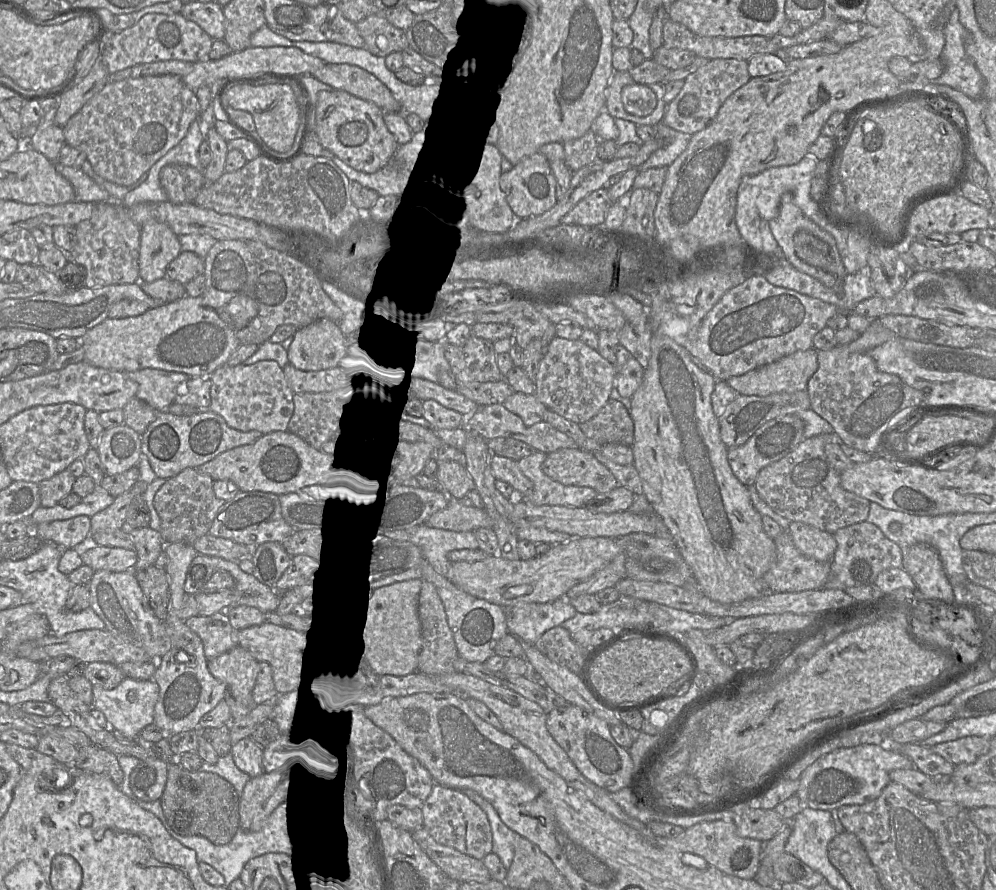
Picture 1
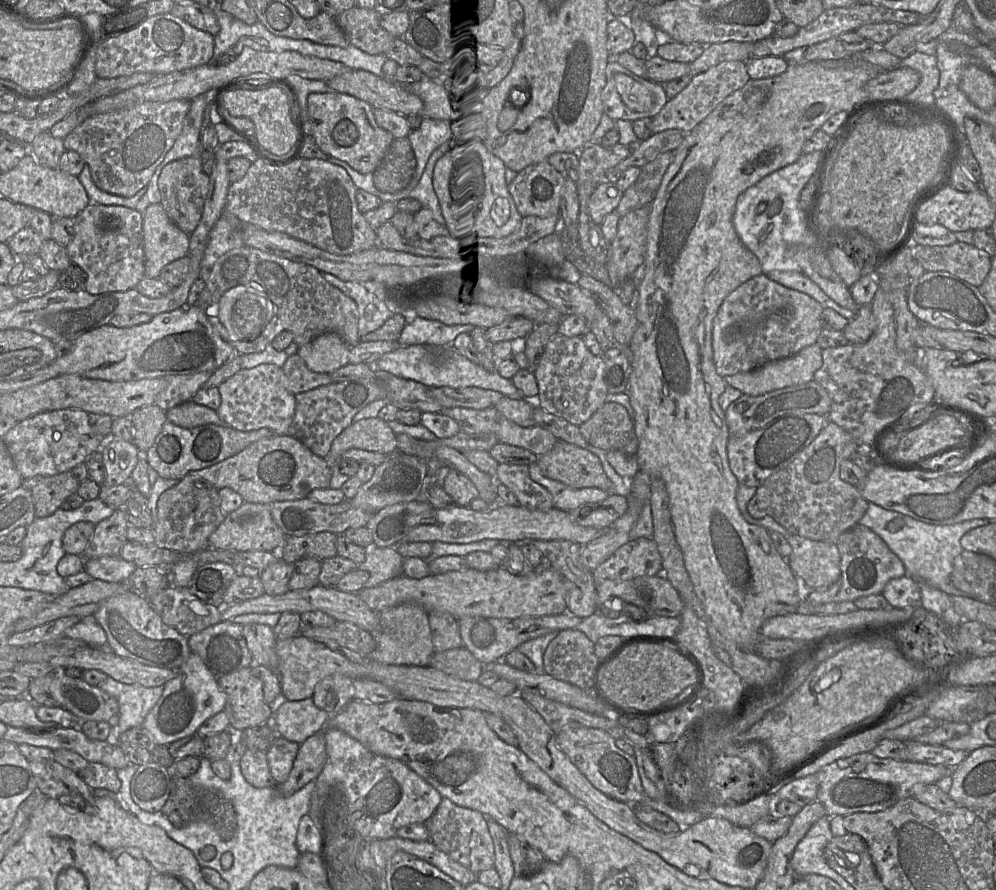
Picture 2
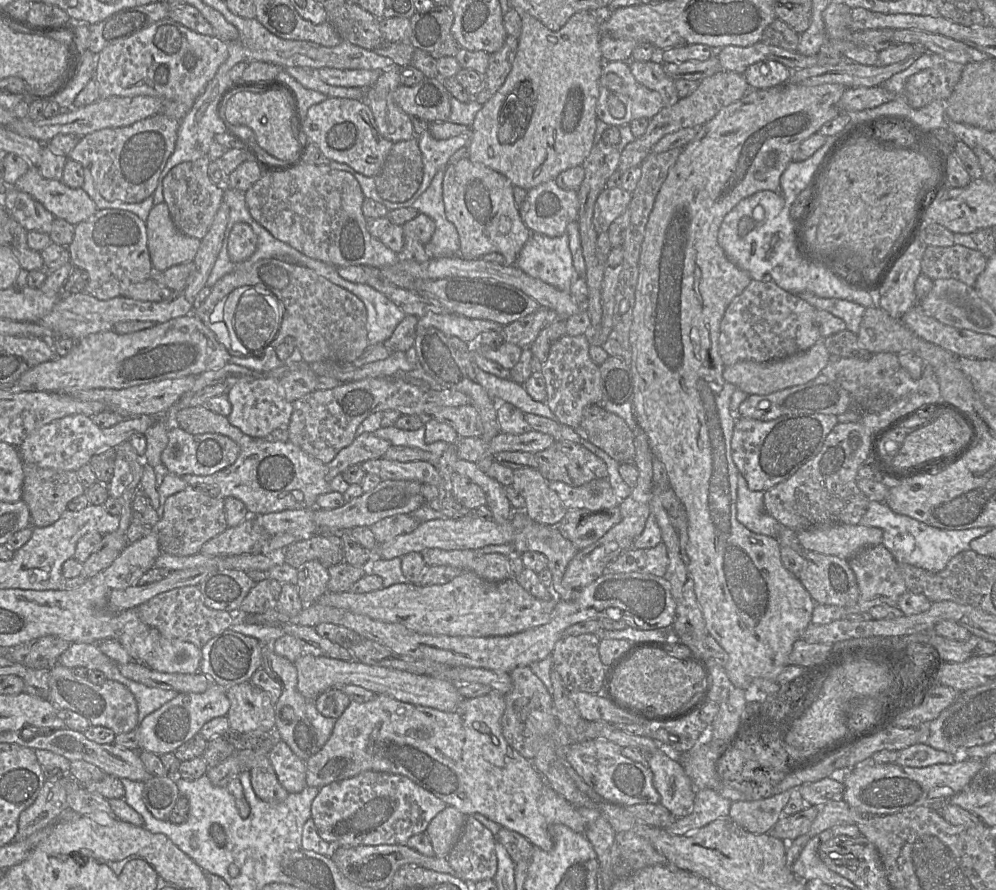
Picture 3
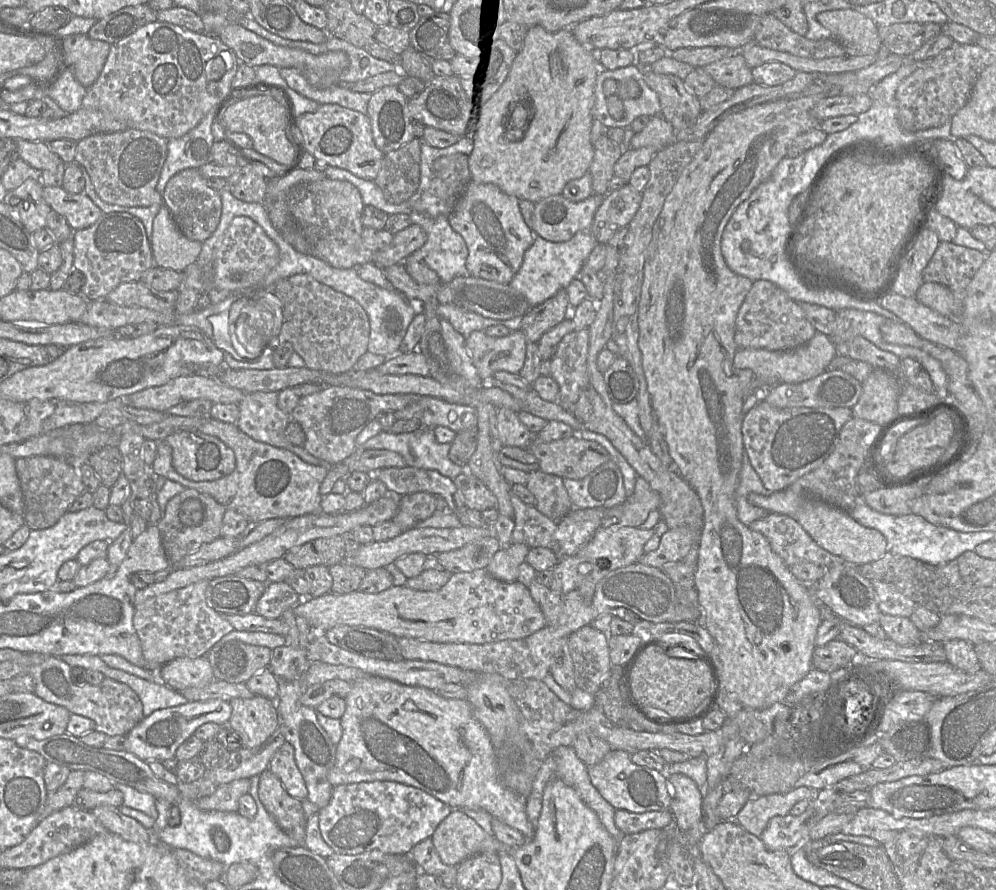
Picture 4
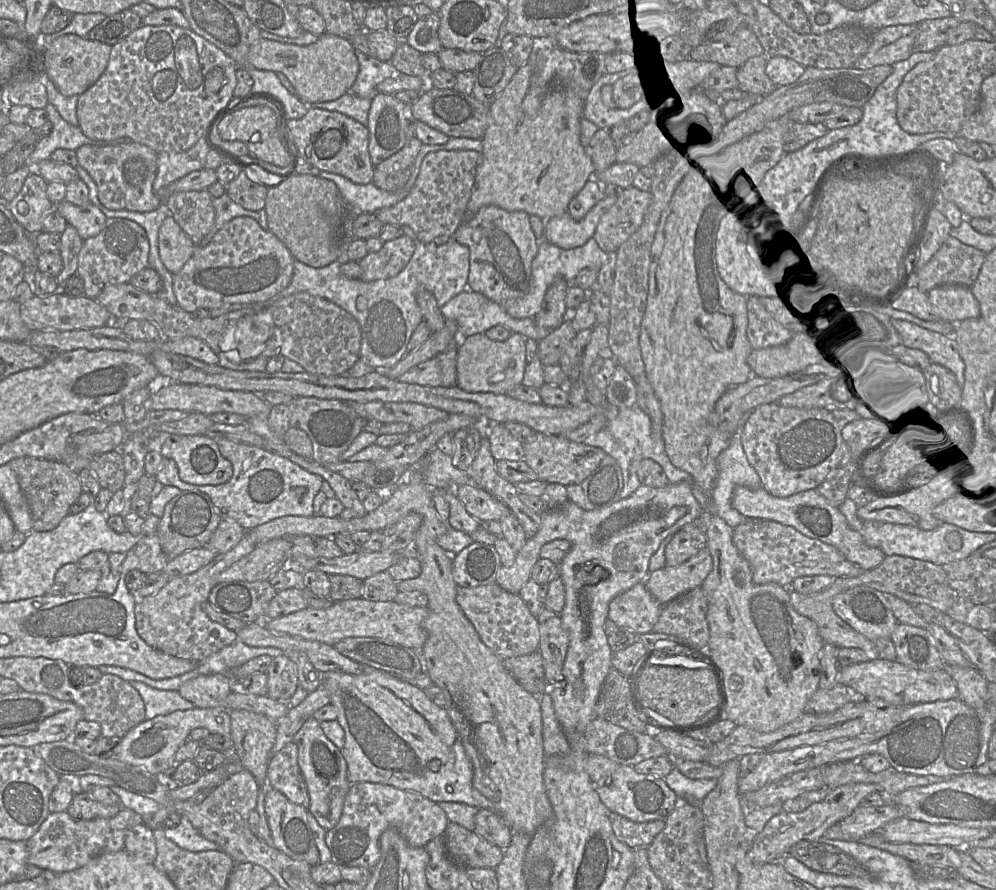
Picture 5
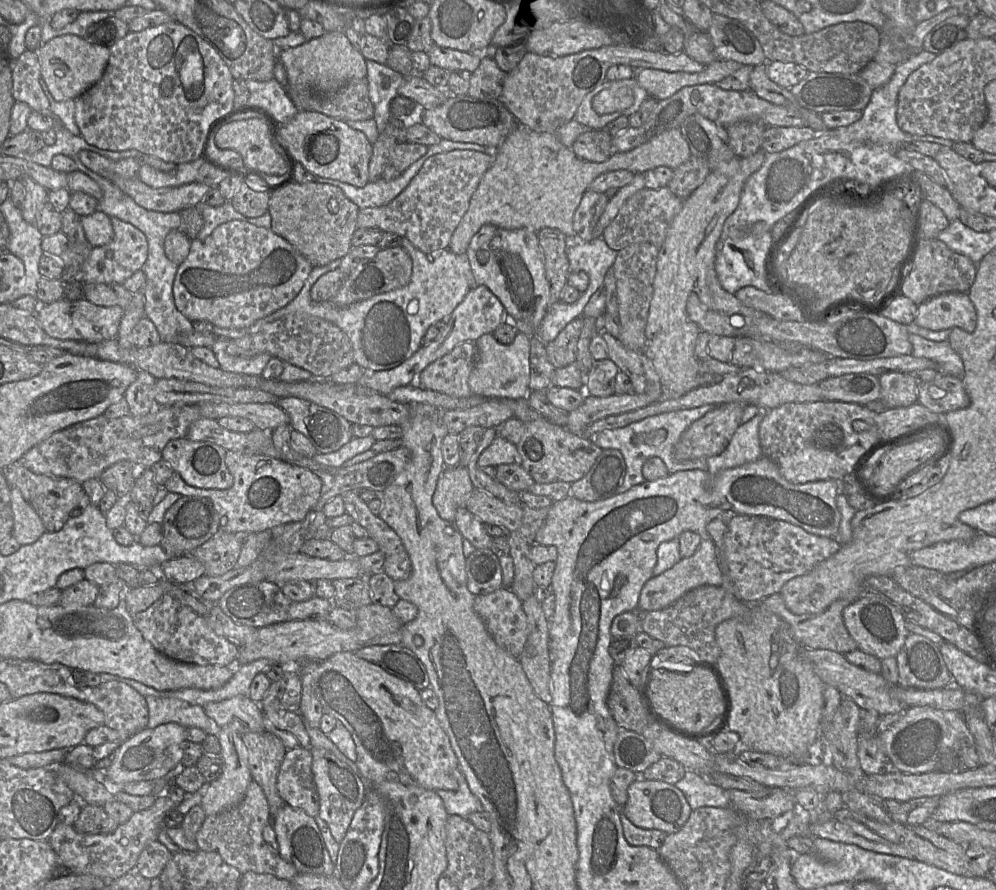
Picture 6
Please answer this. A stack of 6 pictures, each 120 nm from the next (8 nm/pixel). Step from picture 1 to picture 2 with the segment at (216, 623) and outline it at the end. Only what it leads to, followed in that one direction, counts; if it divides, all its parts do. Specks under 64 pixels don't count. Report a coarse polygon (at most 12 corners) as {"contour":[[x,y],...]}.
{"contour":[[222,620],[188,637],[216,679],[254,664],[242,626]]}

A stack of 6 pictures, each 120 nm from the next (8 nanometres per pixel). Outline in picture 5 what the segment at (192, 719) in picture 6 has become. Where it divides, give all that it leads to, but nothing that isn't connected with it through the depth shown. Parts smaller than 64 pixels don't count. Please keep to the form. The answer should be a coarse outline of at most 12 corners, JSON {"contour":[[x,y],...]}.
{"contour":[[129,682],[145,704],[145,719],[191,710],[178,691]]}

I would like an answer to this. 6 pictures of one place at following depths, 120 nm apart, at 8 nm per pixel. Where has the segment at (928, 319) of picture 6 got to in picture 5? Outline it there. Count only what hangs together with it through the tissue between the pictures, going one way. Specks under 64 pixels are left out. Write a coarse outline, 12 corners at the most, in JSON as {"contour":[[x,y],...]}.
{"contour":[[942,285],[927,292],[936,319],[978,318],[970,287]]}

